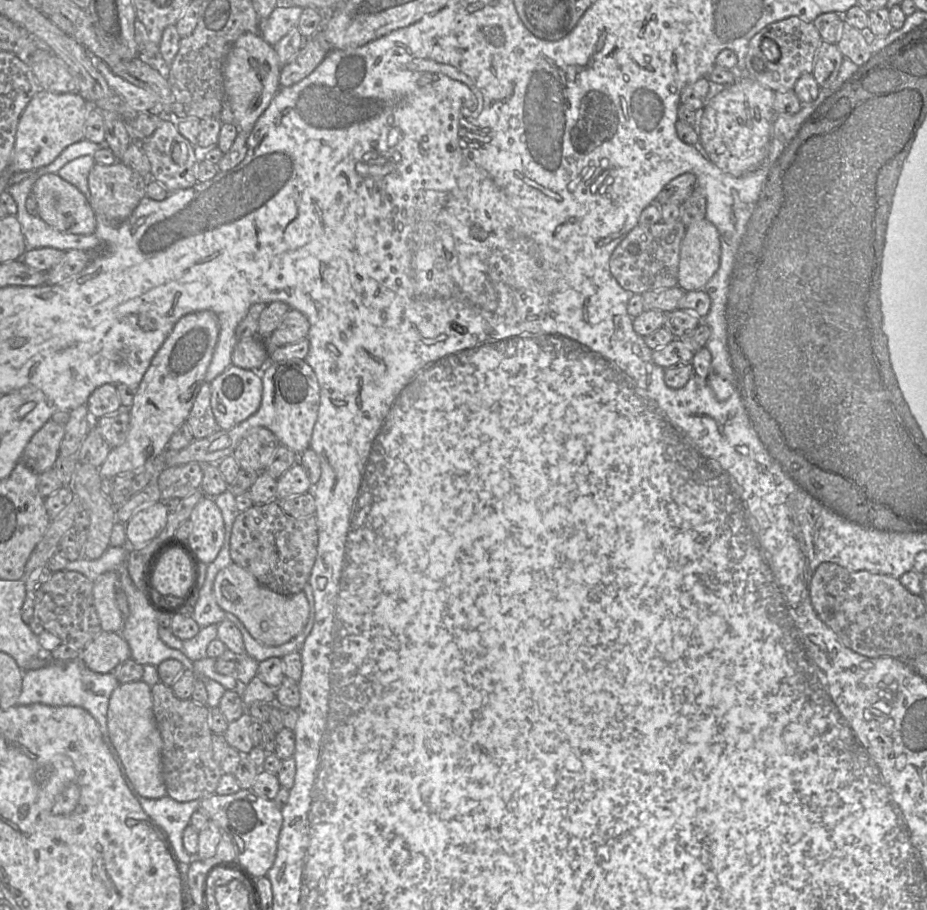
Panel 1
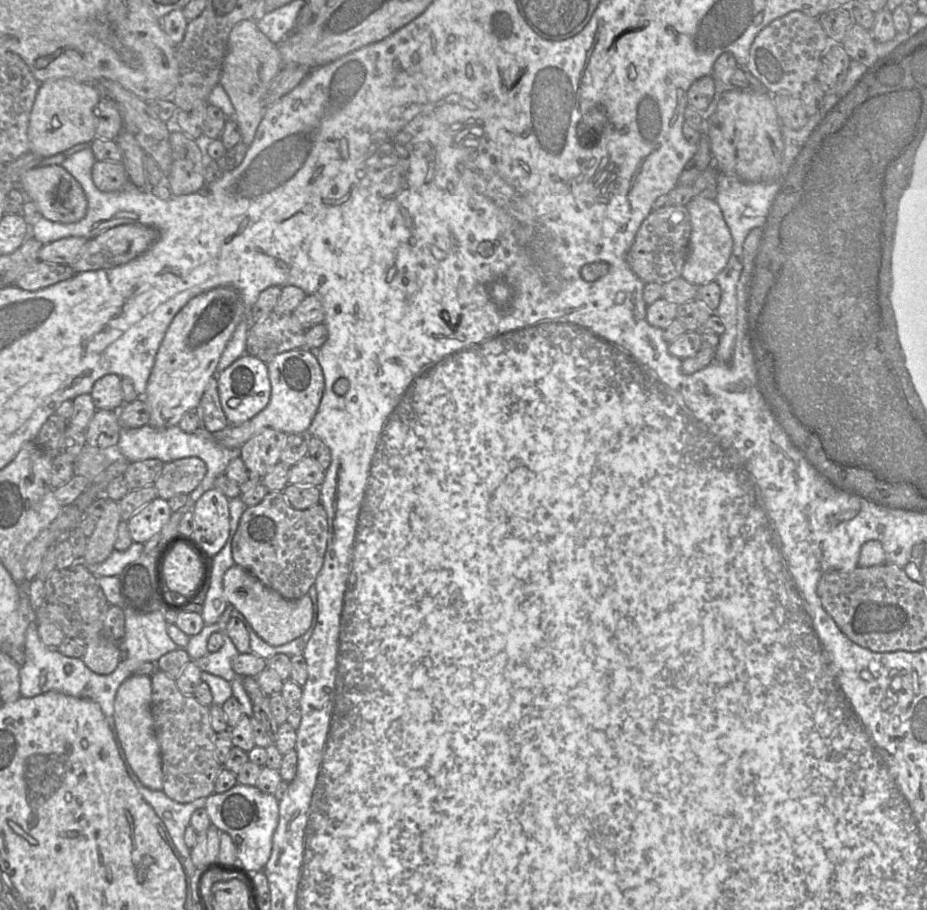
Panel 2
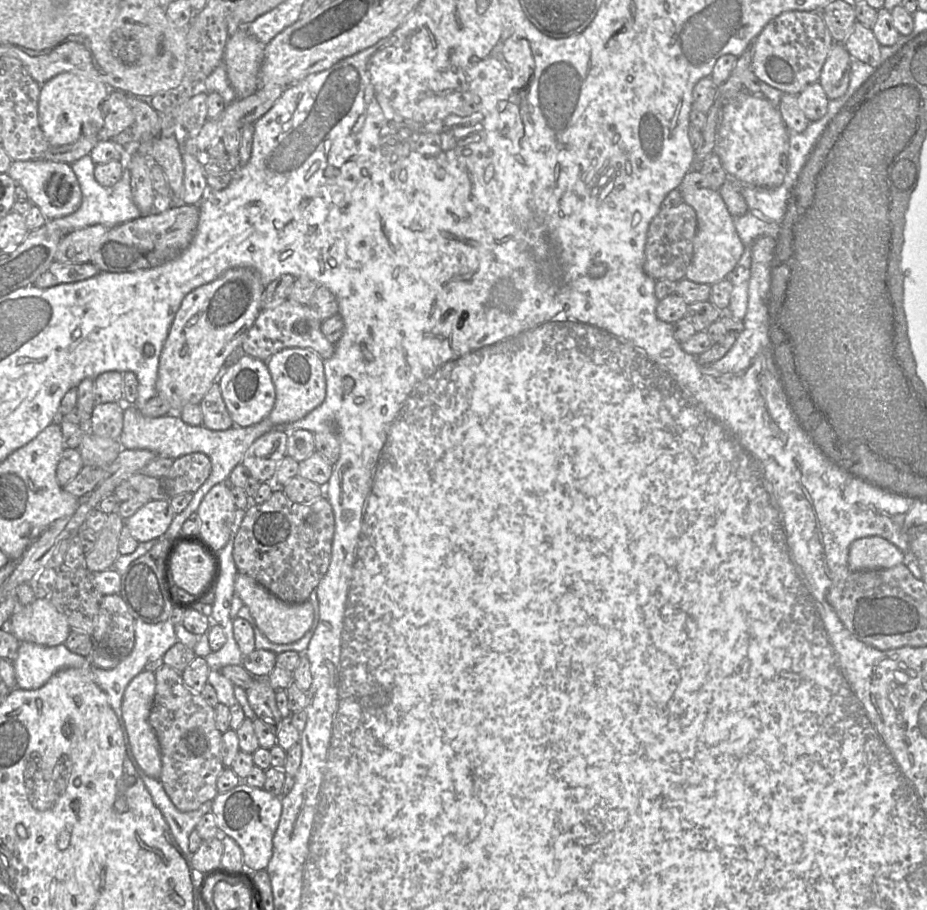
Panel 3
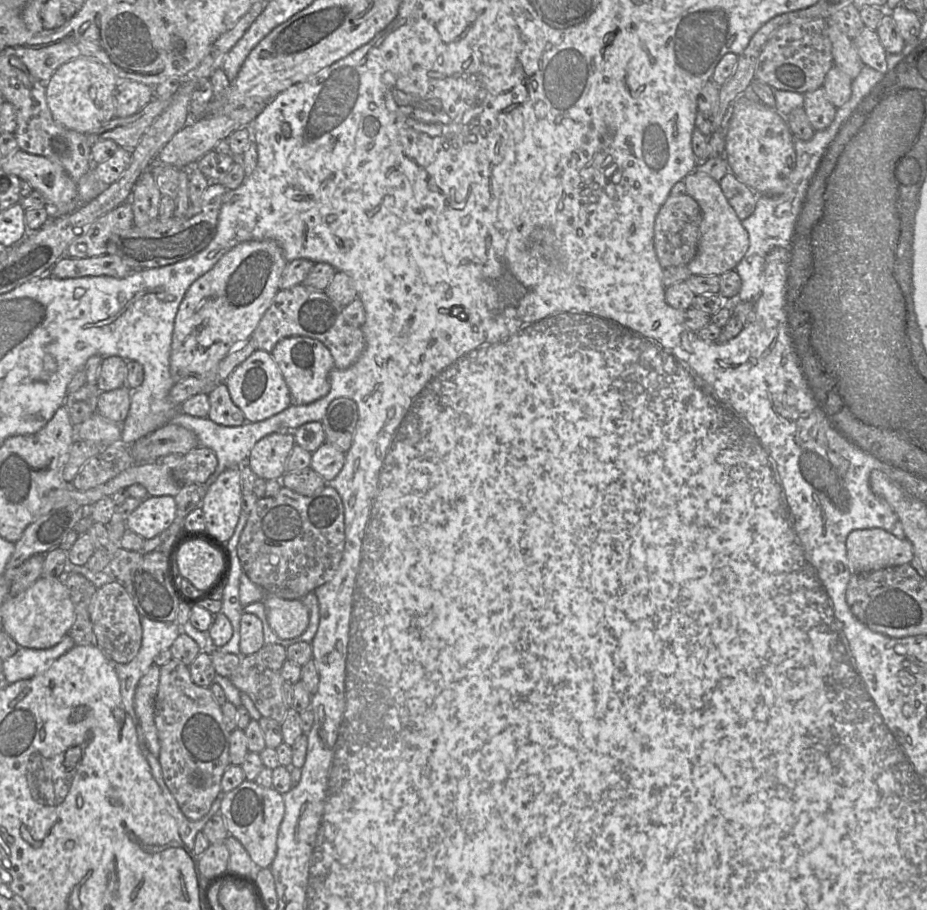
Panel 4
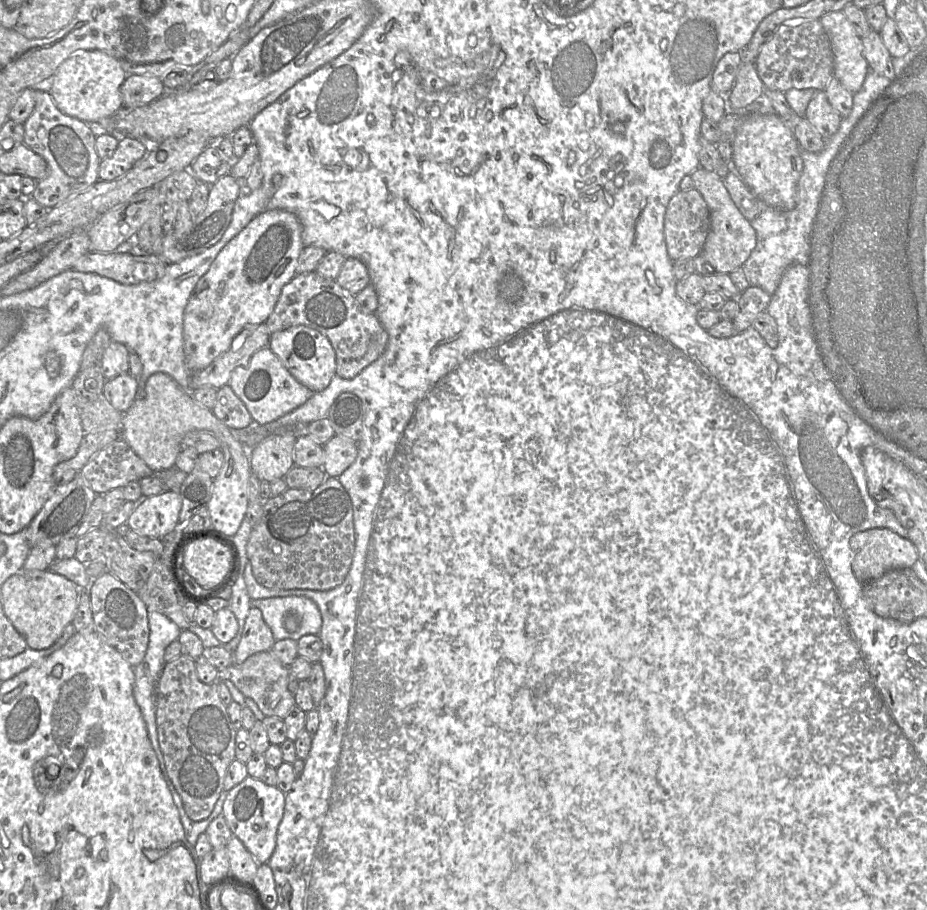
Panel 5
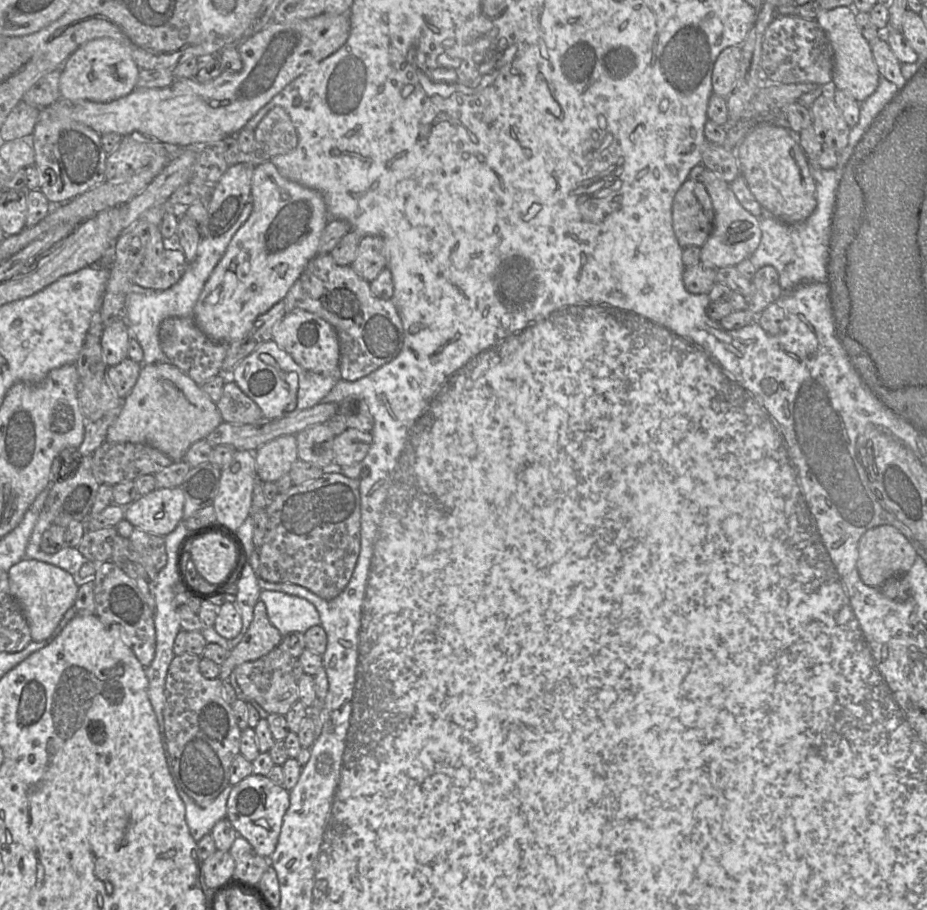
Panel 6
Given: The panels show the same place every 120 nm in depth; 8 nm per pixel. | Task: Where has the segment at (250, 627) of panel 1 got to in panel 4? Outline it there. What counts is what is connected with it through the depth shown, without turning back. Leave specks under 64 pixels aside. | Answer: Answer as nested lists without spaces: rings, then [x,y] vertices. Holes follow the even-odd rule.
[[[266,593],[262,602],[268,623],[279,638],[295,638],[307,629],[309,609],[301,600],[283,599],[273,593]]]

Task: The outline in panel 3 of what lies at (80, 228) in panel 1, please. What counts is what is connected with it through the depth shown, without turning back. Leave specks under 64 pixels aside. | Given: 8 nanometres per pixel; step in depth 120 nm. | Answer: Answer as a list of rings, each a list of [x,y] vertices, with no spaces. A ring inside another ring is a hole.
[[[43,159],[12,161],[7,174],[26,191],[28,200],[40,209],[47,220],[68,216],[81,205],[81,189],[71,165],[67,163]]]

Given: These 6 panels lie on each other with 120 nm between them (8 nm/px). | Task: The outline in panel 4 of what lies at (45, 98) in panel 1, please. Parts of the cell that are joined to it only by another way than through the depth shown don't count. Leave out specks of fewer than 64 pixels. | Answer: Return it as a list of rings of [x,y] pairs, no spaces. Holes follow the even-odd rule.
[[[79,57],[61,65],[45,84],[46,99],[53,119],[62,126],[82,134],[99,130],[116,117],[114,91],[118,78],[101,62]]]

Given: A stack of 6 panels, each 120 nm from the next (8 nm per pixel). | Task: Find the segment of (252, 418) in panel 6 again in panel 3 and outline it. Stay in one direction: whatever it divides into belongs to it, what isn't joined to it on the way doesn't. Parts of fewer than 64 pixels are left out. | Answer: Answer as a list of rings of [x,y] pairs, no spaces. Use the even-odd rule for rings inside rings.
[[[215,382],[199,403],[203,414],[203,426],[210,430],[228,430],[234,422],[223,400],[220,386]]]

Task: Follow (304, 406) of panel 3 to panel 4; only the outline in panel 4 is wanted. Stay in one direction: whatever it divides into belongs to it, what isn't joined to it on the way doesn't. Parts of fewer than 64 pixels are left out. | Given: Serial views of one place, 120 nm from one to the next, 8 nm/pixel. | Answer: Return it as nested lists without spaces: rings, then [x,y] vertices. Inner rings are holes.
[[[304,336],[288,337],[279,341],[271,354],[289,388],[291,405],[307,405],[329,393],[334,359],[322,342]]]

